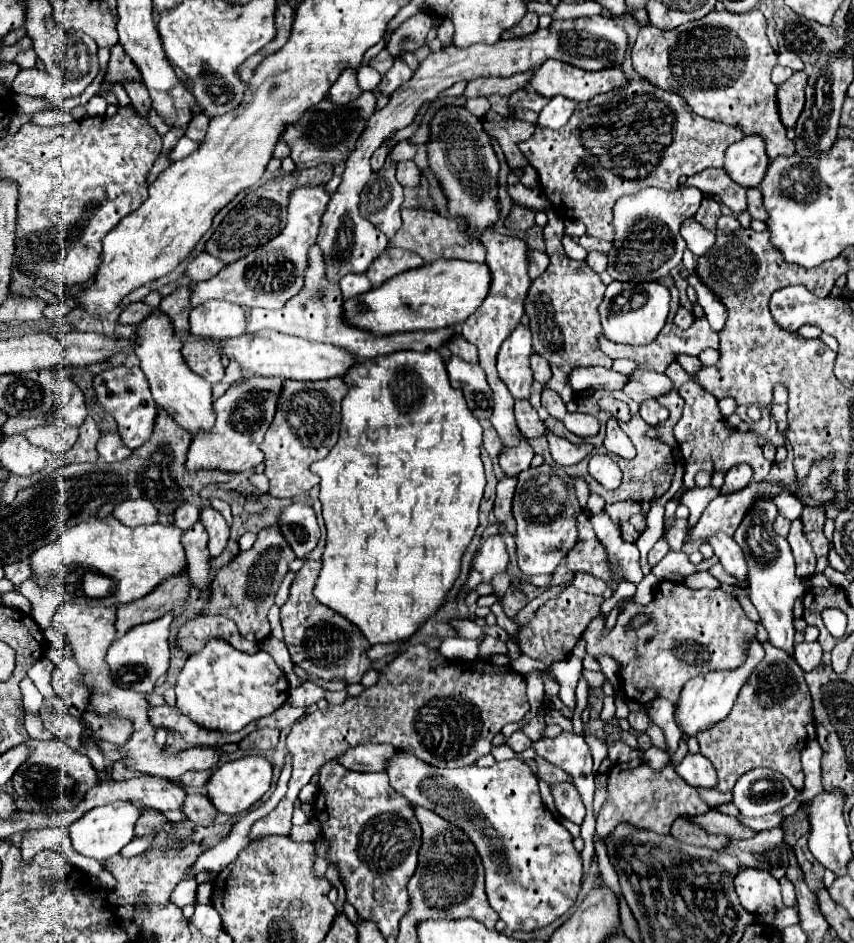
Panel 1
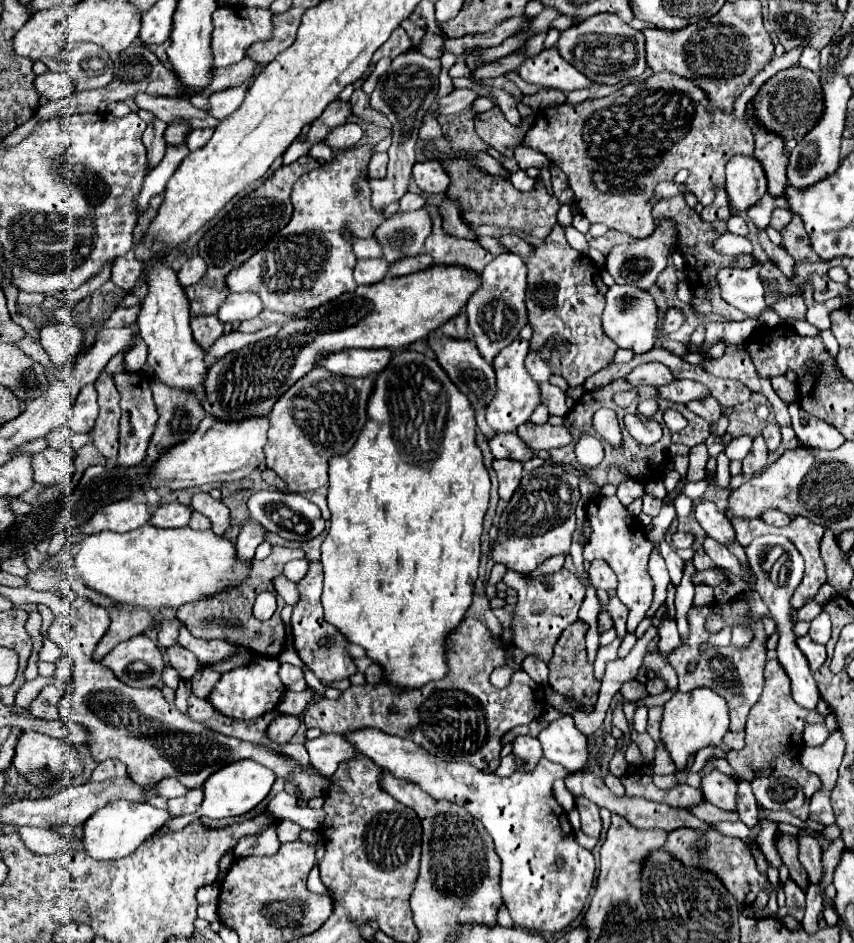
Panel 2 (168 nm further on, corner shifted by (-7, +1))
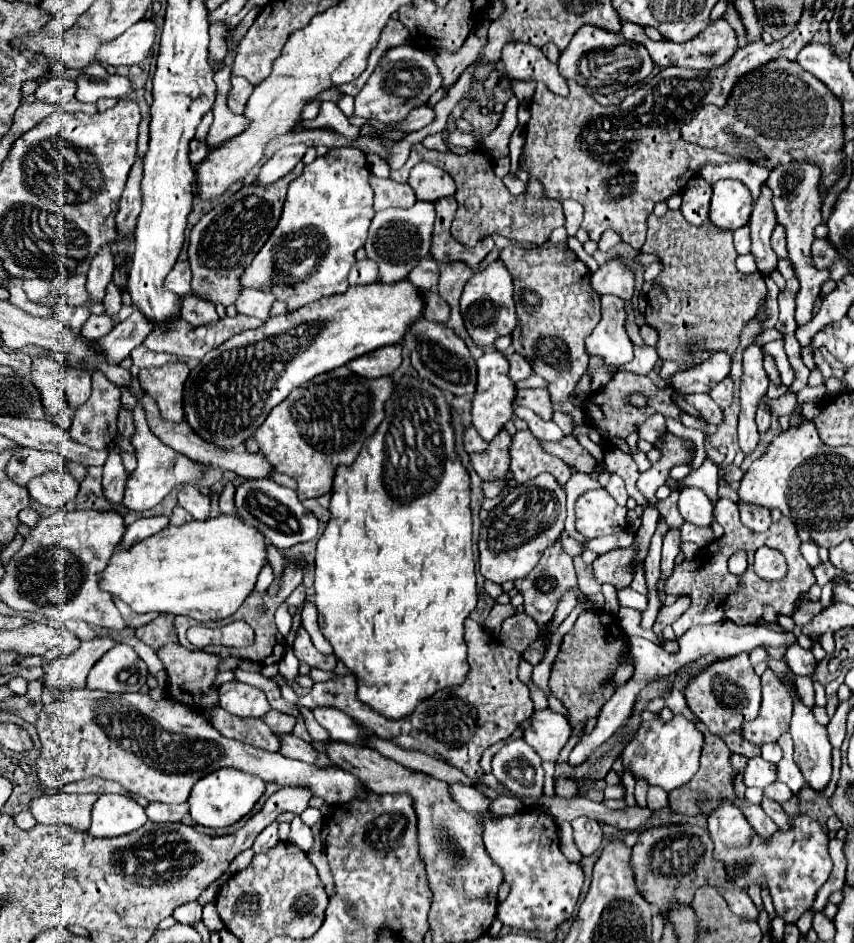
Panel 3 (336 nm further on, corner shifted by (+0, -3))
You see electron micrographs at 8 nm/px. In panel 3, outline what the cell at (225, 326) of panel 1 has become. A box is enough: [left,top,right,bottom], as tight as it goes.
[235,288,275,320]

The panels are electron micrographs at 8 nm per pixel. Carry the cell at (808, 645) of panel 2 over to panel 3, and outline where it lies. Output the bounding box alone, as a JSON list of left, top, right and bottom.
[785,644,817,676]

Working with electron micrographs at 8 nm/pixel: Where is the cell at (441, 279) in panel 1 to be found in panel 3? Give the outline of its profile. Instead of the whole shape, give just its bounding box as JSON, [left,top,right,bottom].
[185,280,423,448]

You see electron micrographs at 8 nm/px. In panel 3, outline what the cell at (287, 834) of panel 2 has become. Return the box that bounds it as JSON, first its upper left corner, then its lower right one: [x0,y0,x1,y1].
[253,822,279,854]

